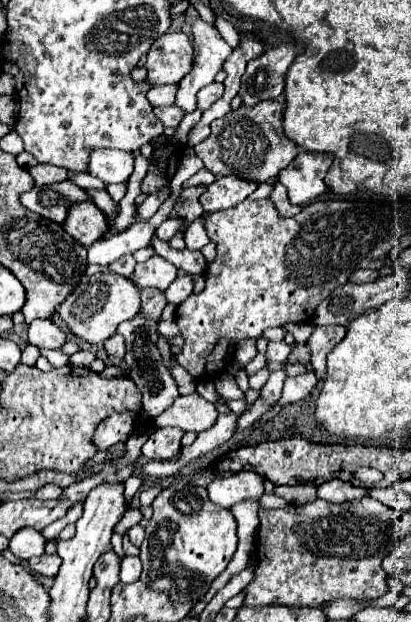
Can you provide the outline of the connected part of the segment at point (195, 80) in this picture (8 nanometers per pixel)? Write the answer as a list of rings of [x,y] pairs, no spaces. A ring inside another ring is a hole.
[[[198,19],[192,25],[192,33],[194,33],[192,43],[196,49],[194,67],[178,83],[178,95],[176,95],[176,103],[174,103],[176,107],[182,107],[184,113],[196,111],[196,93],[214,81],[214,75],[222,69],[224,61],[232,53],[230,45],[206,21]]]

